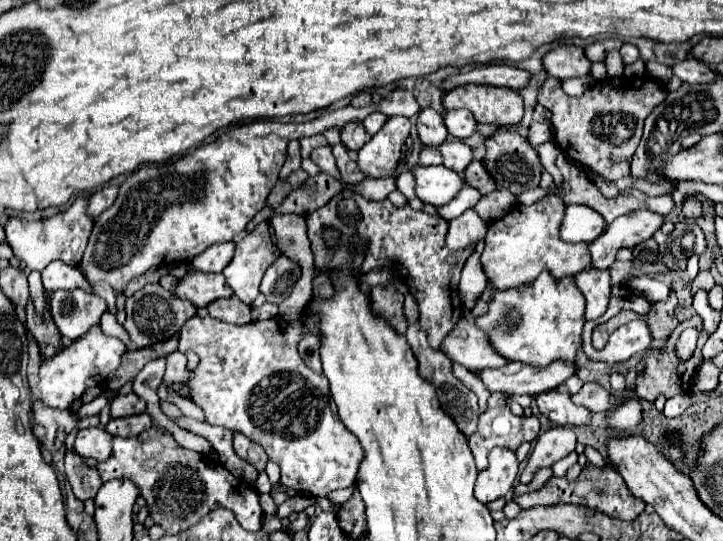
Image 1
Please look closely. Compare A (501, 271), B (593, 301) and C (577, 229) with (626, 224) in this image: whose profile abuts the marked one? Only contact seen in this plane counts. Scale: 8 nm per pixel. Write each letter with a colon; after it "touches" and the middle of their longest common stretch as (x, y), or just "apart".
A: touches (590, 254)
B: touches (598, 269)
C: touches (600, 235)

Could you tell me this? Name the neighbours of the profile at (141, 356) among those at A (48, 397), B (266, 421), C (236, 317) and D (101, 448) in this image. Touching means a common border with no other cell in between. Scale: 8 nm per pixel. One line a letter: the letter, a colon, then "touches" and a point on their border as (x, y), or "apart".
A: touches (118, 367)
B: touches (178, 342)
C: apart
D: apart

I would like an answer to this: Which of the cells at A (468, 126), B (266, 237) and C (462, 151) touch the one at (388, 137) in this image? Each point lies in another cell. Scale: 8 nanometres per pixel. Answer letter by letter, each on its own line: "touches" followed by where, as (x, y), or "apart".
A: apart
B: apart
C: apart

